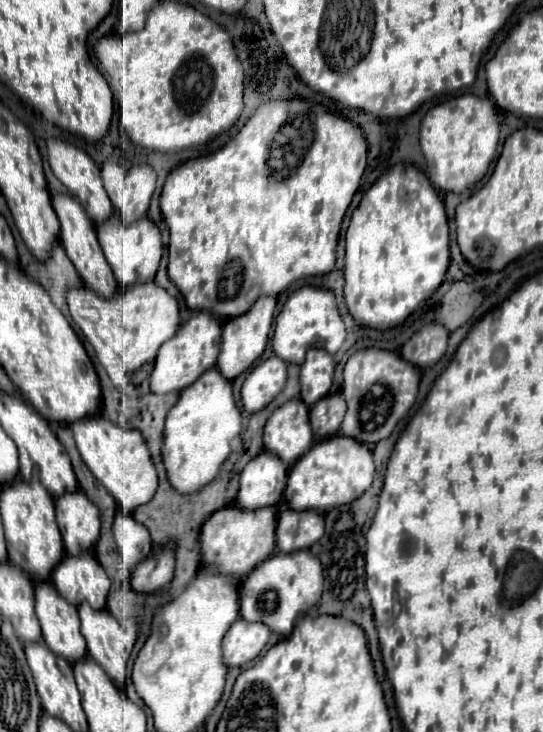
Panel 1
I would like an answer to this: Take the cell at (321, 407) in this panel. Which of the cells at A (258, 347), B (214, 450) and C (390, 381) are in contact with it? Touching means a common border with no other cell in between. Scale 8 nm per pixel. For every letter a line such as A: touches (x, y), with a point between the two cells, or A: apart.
A: apart
B: apart
C: touches (345, 410)

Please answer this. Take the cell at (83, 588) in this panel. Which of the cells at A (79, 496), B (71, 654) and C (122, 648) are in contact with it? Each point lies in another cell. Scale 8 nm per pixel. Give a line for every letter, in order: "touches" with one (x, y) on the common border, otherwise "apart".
A: touches (78, 553)
B: touches (60, 594)
C: touches (91, 605)

